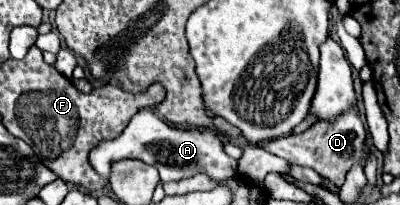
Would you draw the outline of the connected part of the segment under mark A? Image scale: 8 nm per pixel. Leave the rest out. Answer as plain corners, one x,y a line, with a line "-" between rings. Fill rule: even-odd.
140,109
124,129
122,137
116,137
112,141
102,141
96,149
92,149
92,155
90,155
92,167
102,177
108,177
110,163
116,159
140,159
156,167
162,181
180,181
180,179
188,179
198,173
204,173
208,175
208,179
220,183
220,181
236,179
240,175
238,161
226,155
224,143
220,141
216,131
172,127
166,121
162,121
152,109

